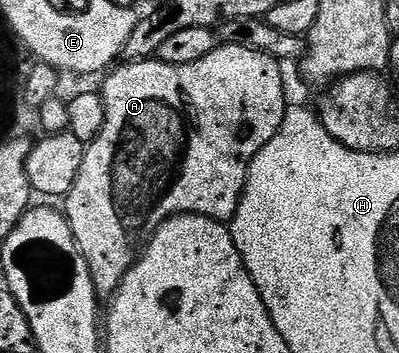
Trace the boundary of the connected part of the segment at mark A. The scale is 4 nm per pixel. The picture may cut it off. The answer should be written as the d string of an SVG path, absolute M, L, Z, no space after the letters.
M220 43L213 50L213 54L205 54L201 62L193 62L189 66L169 66L154 58L133 60L112 67L102 77L104 80L101 95L105 104L105 126L101 126L101 134L97 134L97 138L86 145L81 162L81 174L77 174L77 182L73 182L73 190L65 197L67 203L65 215L73 230L73 238L87 260L96 297L114 297L115 291L119 289L119 283L125 278L127 271L134 266L137 249L144 243L149 230L160 228L171 217L208 216L210 220L227 222L234 216L239 200L243 197L243 187L247 184L247 169L251 166L251 160L267 145L269 138L277 134L289 107L287 92L283 89L283 72L279 68L282 68L280 61L265 55L264 52L249 50L245 46Z

